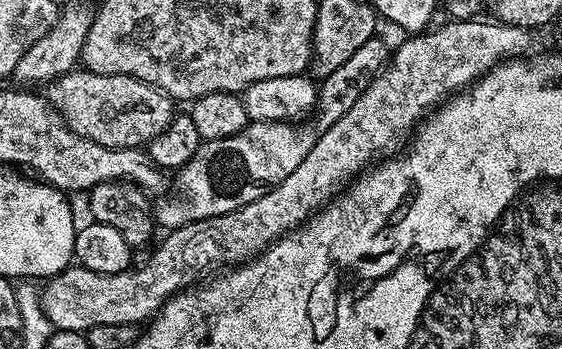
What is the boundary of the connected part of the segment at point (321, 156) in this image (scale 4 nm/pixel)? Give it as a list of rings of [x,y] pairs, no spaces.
[[[467,17],[460,23],[443,23],[440,27],[432,26],[422,33],[412,34],[399,48],[390,52],[387,65],[357,97],[353,109],[345,113],[333,125],[322,128],[319,140],[309,149],[305,161],[273,189],[266,191],[257,201],[241,205],[233,213],[221,213],[217,217],[198,219],[166,232],[159,243],[159,248],[151,255],[151,260],[140,271],[94,271],[78,265],[67,266],[65,270],[46,280],[47,288],[42,288],[41,302],[45,317],[49,317],[52,328],[56,331],[86,332],[97,325],[136,325],[146,324],[155,318],[159,310],[179,292],[194,287],[208,274],[210,267],[218,263],[238,265],[248,263],[256,255],[267,250],[272,243],[282,239],[291,231],[302,227],[312,215],[318,215],[332,199],[336,198],[356,177],[364,174],[376,161],[396,154],[399,146],[412,138],[413,132],[420,126],[421,120],[444,99],[468,88],[476,79],[482,79],[486,71],[492,71],[497,64],[515,61],[531,47],[532,32],[526,27],[514,27],[508,23],[492,21],[482,23],[479,17]]]

